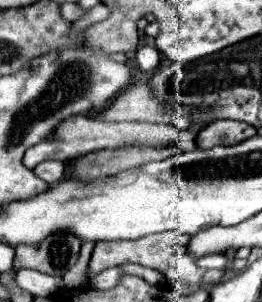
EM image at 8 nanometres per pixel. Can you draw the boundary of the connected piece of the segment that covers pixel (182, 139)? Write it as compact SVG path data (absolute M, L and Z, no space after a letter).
M72 115L68 119L64 119L62 123L56 125L56 129L52 131L50 139L40 141L38 145L30 147L24 155L24 165L28 169L34 169L38 163L46 161L46 159L56 159L56 161L72 161L76 157L82 157L86 153L92 151L100 151L100 149L116 149L116 147L124 147L124 145L168 145L168 141L172 141L174 145L178 145L182 151L192 151L196 149L196 141L194 141L194 133L188 131L178 131L172 129L172 125L144 125L144 123L106 123L106 121L92 121L86 115Z

